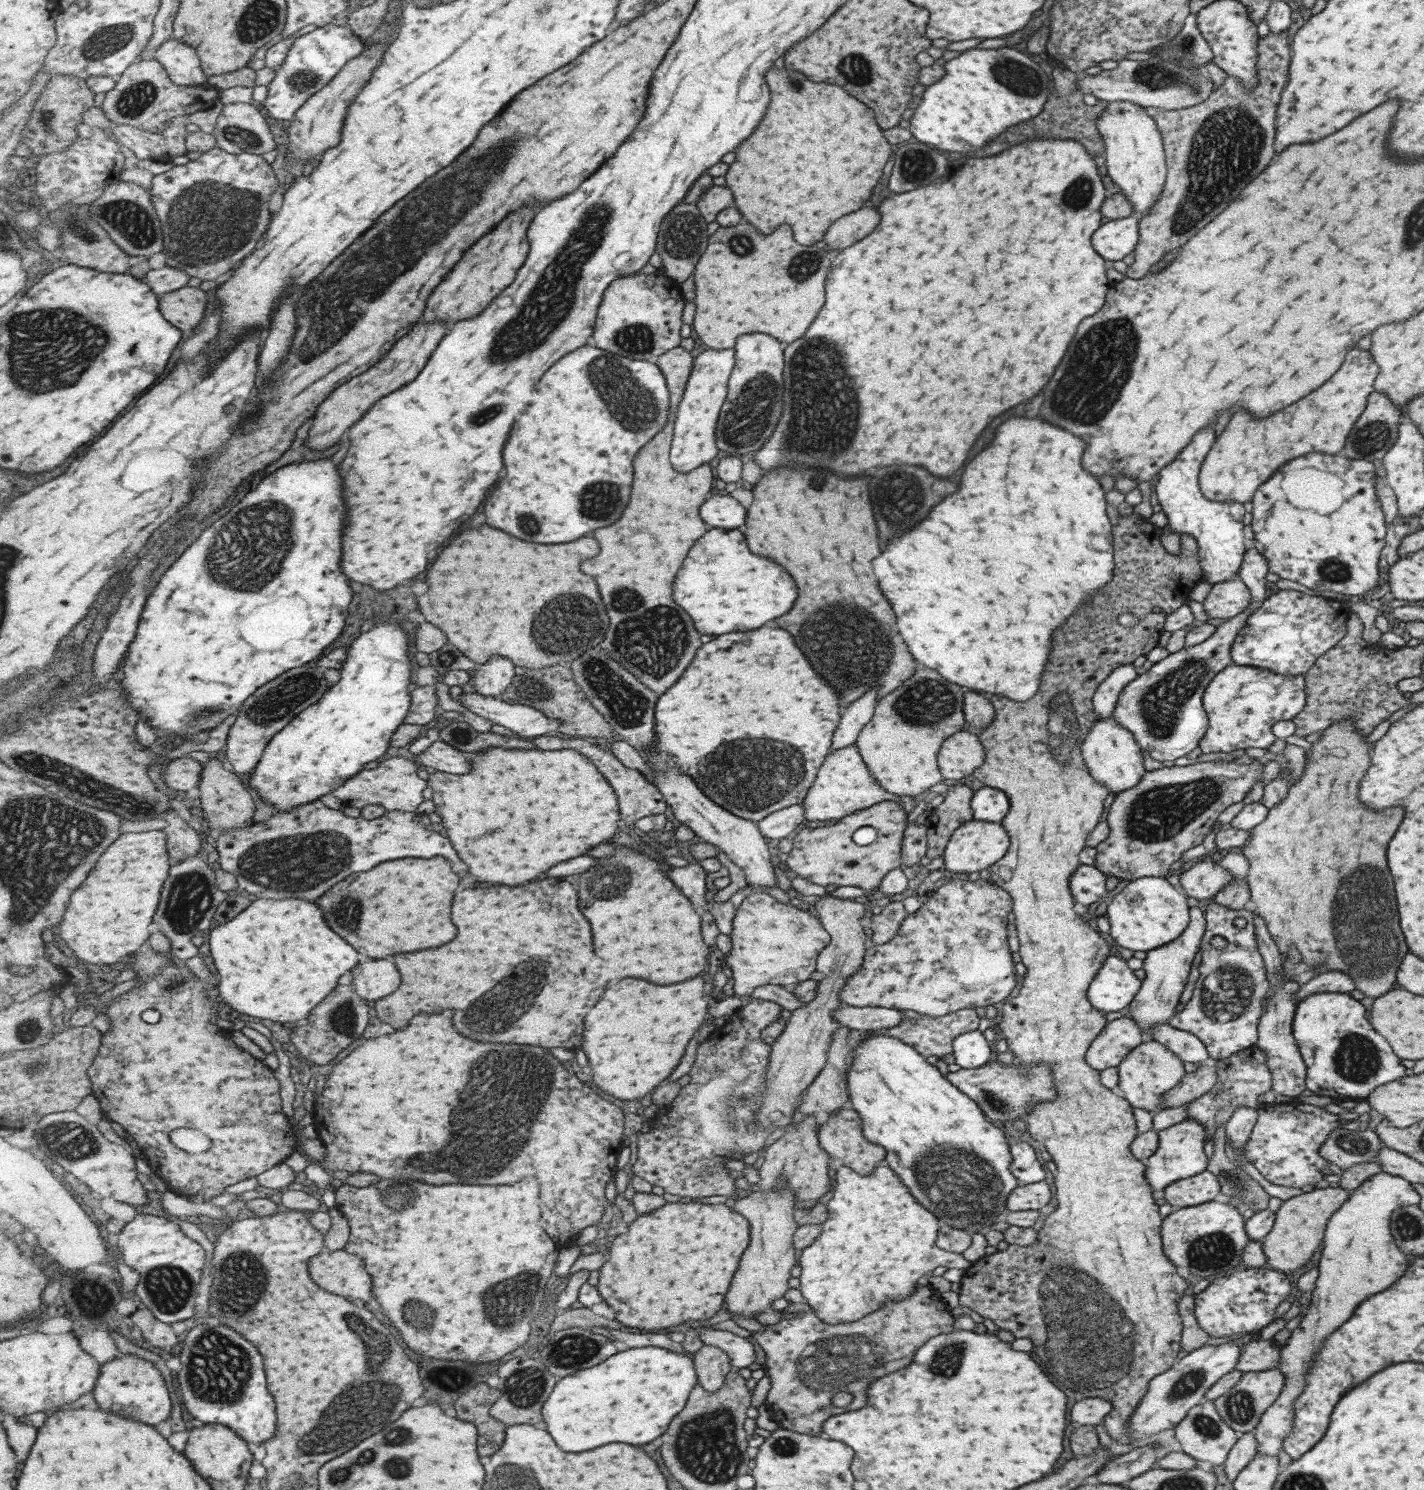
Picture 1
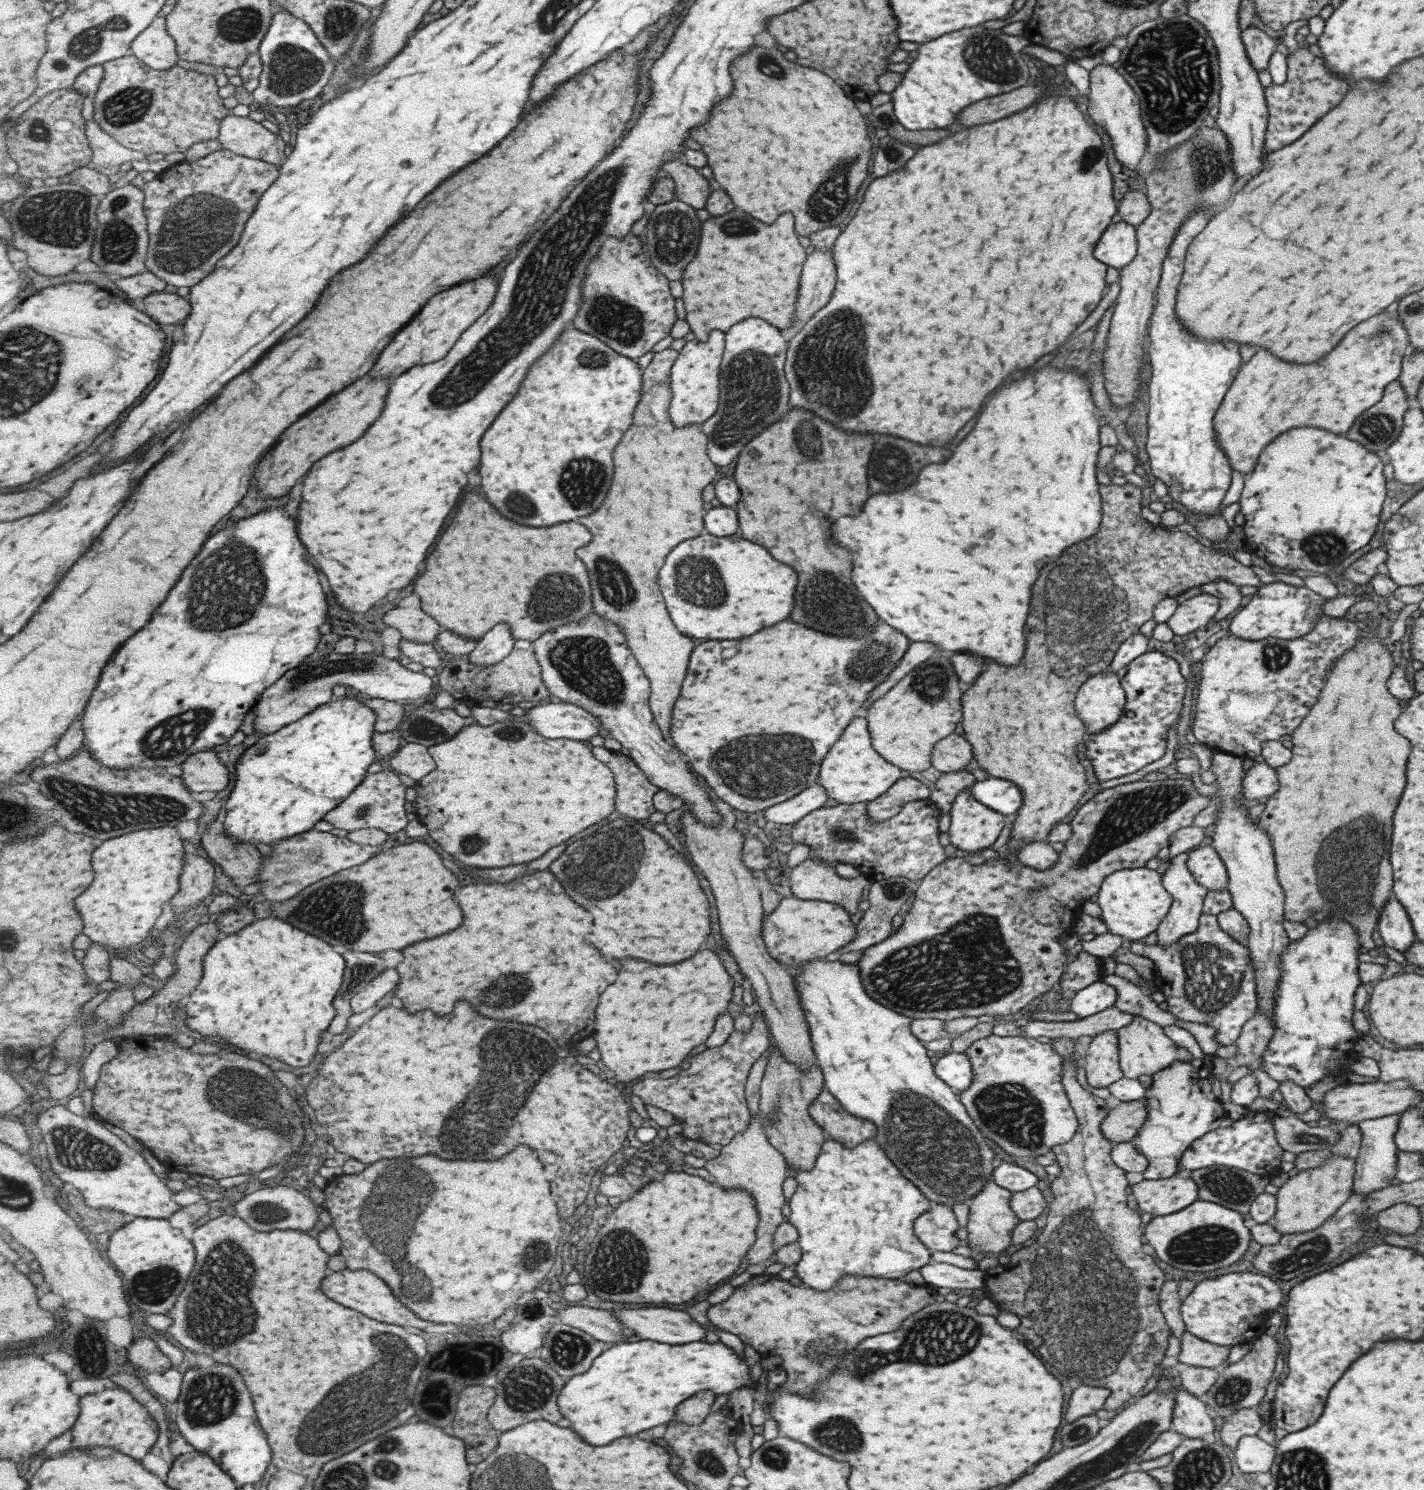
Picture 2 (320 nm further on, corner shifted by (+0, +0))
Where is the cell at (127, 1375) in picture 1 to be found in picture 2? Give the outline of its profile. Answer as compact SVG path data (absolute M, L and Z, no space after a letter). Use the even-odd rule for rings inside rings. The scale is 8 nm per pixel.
M109 1383L98 1394L88 1394L81 1399L82 1414L79 1415L78 1422L71 1431L72 1448L87 1450L87 1448L111 1446L121 1453L127 1453L127 1456L143 1460L143 1456L147 1456L155 1446L161 1434L159 1424L129 1392Z

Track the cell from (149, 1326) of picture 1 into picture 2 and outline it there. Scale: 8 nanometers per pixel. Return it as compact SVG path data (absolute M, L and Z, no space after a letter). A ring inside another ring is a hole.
M152 1338L137 1339L127 1351L130 1364L137 1366L140 1374L163 1374L172 1369L171 1360L159 1350Z

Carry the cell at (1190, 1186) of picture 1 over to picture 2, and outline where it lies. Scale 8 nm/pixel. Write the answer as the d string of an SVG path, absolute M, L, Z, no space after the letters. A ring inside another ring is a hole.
M1173 1175L1166 1179L1142 1179L1129 1187L1139 1213L1149 1212L1165 1216L1177 1212L1197 1200L1195 1182L1186 1175Z

